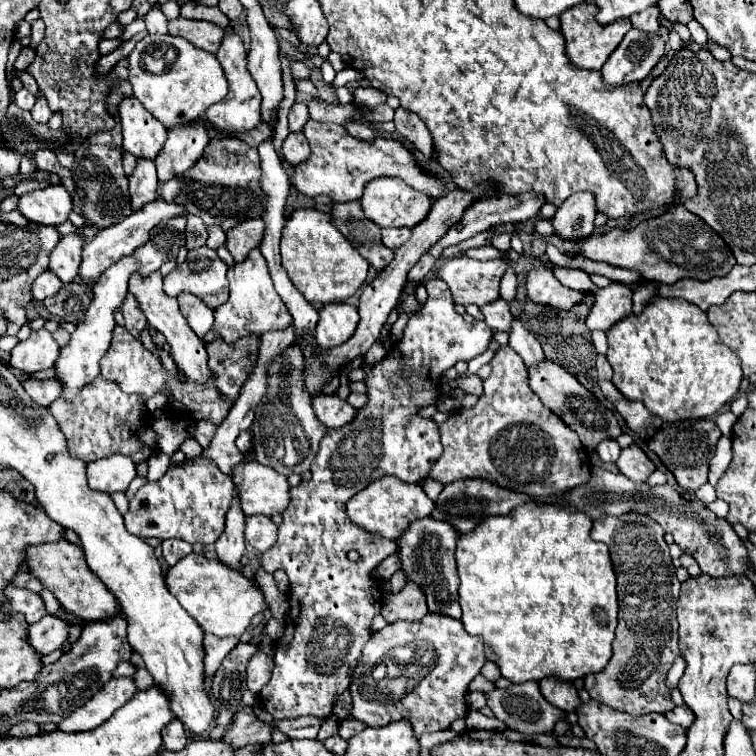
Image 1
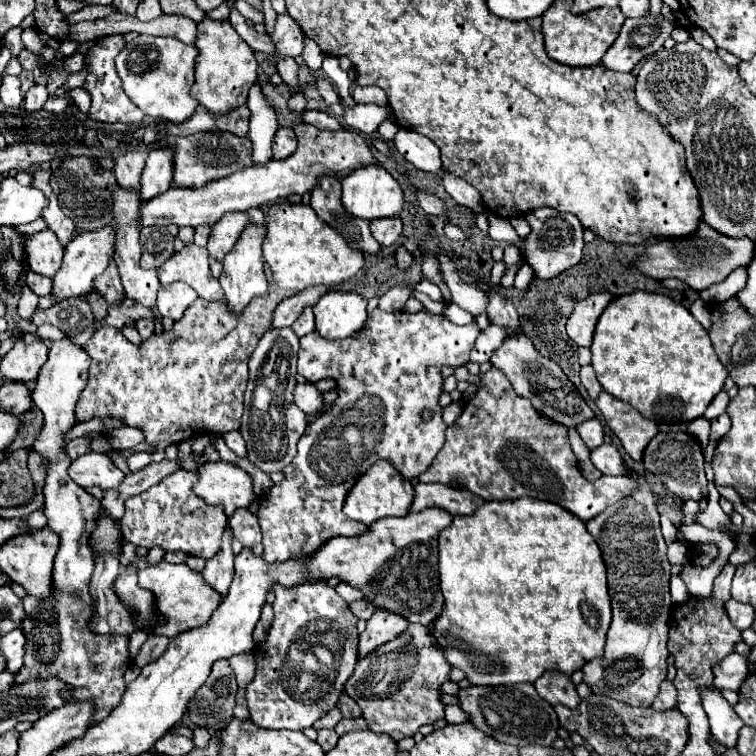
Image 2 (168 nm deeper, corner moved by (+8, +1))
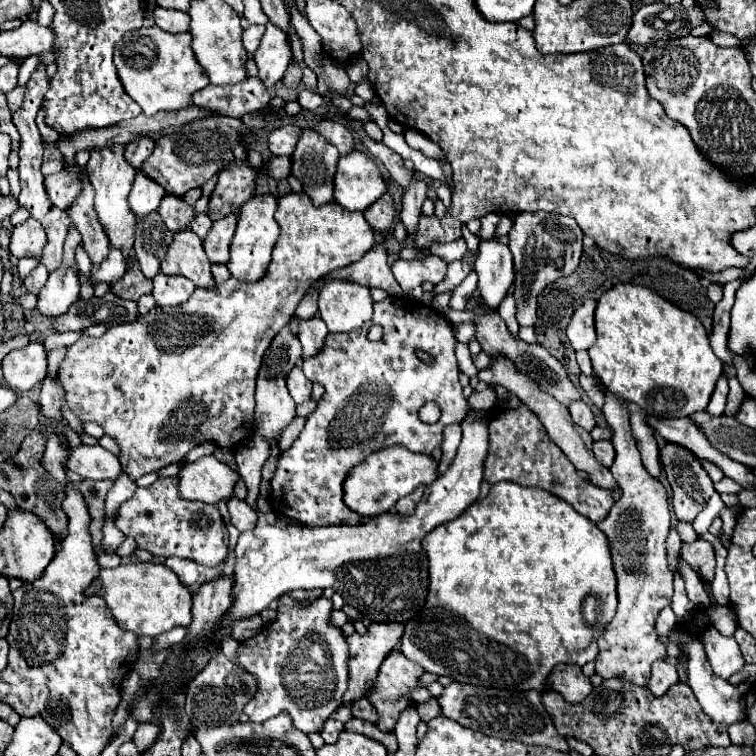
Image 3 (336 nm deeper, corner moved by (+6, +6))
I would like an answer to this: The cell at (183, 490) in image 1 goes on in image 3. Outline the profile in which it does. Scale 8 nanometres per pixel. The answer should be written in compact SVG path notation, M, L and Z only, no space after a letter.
M177 477L157 479L153 485L137 489L135 495L119 507L115 525L123 535L133 537L139 549L145 549L155 557L181 557L215 567L227 557L229 549L229 533L225 531L219 509L215 505L181 499Z

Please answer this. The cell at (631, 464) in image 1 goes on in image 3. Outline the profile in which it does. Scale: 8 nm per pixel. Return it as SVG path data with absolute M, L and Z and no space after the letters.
M595 441L595 443L593 443L593 453L595 453L595 459L597 459L599 463L603 463L605 467L611 467L611 465L613 465L615 449L613 449L611 441Z

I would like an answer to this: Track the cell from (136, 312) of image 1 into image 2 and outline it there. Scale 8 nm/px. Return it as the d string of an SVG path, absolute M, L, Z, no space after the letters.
M113 260L107 266L107 272L103 272L103 274L99 274L95 278L95 290L105 298L105 302L111 308L121 308L119 302L123 298L123 286L121 286L119 272L117 272L117 266L115 266Z

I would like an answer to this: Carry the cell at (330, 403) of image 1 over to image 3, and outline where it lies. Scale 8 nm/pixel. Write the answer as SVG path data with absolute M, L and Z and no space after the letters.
M293 367L287 373L287 389L295 399L295 403L303 403L311 397L311 381L303 375L301 367Z

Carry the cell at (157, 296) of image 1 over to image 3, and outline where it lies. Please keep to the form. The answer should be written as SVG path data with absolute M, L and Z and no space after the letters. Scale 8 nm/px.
M113 145L113 147L101 147L101 149L93 149L89 151L89 161L85 165L89 181L95 189L95 211L99 215L99 223L103 225L111 247L113 249L121 249L127 261L127 267L133 265L133 233L135 233L135 215L129 209L127 197L129 191L133 187L133 179L135 179L135 169L129 167L129 163L125 161L125 145Z

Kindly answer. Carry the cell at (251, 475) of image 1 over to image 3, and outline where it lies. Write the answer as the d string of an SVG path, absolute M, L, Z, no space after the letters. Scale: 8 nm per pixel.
M213 455L201 457L195 463L183 461L177 477L181 499L203 503L219 503L221 499L231 499L233 487L239 479L235 471L217 461Z

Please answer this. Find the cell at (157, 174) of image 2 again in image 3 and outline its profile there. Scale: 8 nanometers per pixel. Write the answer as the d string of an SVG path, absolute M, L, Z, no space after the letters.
M139 173L129 193L129 209L135 213L135 217L149 215L157 211L163 197L165 197L165 189L161 189L161 185L157 185L149 177L145 179L145 175Z

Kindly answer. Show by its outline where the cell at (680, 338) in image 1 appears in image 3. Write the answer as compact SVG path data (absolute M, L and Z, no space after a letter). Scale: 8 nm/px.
M619 283L599 297L595 309L595 329L597 341L589 349L589 357L595 377L607 391L625 401L637 403L647 415L657 419L689 417L707 407L715 383L723 373L723 363L713 353L707 331L695 315L681 311L643 285Z

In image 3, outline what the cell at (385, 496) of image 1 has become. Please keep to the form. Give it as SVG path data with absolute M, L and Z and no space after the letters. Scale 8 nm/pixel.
M387 447L375 451L369 455L369 459L349 469L349 475L343 483L345 505L359 515L381 515L391 511L401 497L411 495L421 485L431 485L437 479L437 465L439 463L431 455L413 453L405 447Z

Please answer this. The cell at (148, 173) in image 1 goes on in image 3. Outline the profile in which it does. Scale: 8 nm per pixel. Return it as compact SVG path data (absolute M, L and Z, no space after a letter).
M141 137L141 139L137 139L137 141L131 141L129 145L127 145L127 149L125 149L125 159L129 159L129 163L135 167L135 169L139 169L141 167L141 163L151 155L151 151L153 151L153 139L149 139L149 137Z

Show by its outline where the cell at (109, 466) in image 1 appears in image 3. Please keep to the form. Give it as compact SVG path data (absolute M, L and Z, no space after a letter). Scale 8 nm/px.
M79 445L69 449L67 469L83 479L117 479L121 475L119 459L101 445Z

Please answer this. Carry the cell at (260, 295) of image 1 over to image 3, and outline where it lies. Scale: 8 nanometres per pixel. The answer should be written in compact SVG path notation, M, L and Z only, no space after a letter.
M271 193L255 195L241 207L237 219L237 231L231 243L231 259L227 263L231 275L237 277L239 281L259 281L265 275L267 265L271 261L273 245L279 237L279 223L273 217L275 211L277 211L277 197Z

